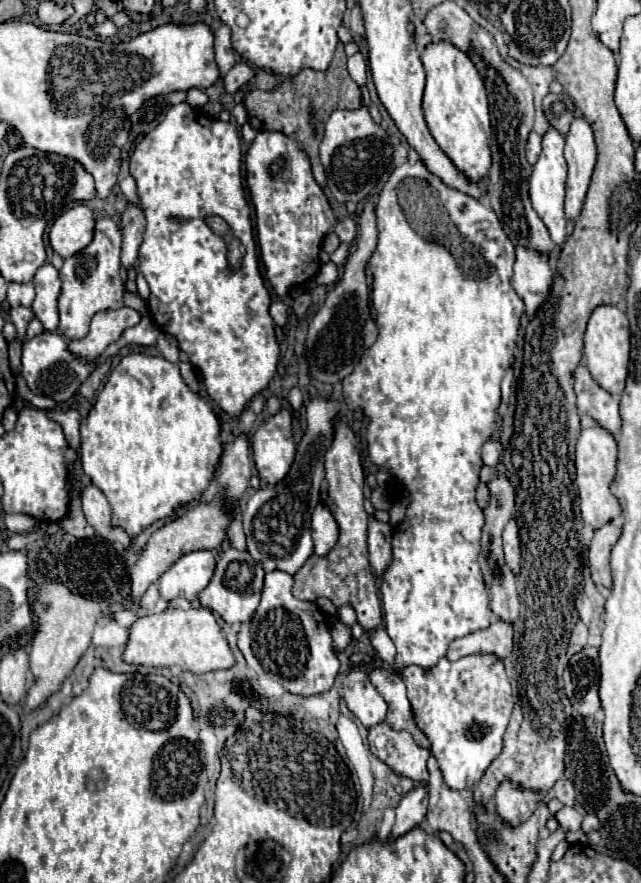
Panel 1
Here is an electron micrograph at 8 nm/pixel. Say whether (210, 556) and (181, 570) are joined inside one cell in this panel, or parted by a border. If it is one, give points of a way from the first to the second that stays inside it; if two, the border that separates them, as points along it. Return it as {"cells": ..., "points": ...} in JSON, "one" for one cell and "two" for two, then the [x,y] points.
{"cells":"one","points":[[181,568]]}

